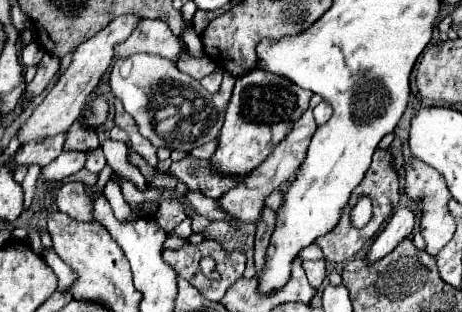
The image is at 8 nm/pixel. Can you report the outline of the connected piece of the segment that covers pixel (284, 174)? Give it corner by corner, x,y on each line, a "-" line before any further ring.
308,108
300,120
296,120
294,128
290,130
290,134
280,142
280,146
274,148
274,152
258,166
254,168
244,180
240,180
234,188
230,188
228,192
224,192
220,198
218,198
218,206
222,208
222,212
242,220
242,222
256,222
262,212
266,196
276,190
276,188
282,188
284,184
288,184
292,180
292,176
296,176
298,168
300,168
300,162
304,160
306,156
306,150
308,150
308,144
310,144
310,138
312,134
316,132
316,122
314,122
314,116
312,116
312,110

